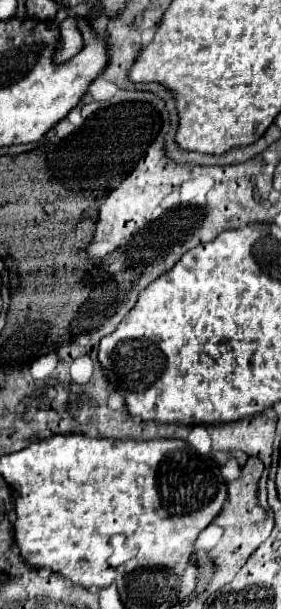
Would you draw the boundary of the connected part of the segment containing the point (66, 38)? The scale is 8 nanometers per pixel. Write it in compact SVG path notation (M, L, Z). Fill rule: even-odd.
M74 19L64 21L60 25L60 33L62 33L62 45L60 45L60 49L56 49L56 57L54 57L56 63L70 59L72 55L76 55L76 51L82 49L82 35L76 29L76 21Z

